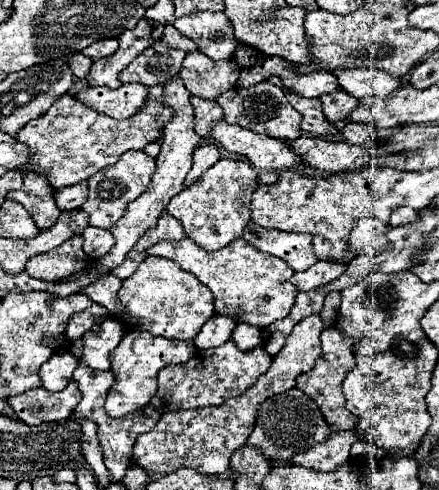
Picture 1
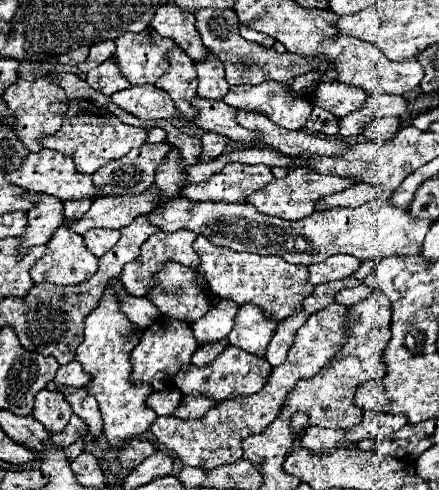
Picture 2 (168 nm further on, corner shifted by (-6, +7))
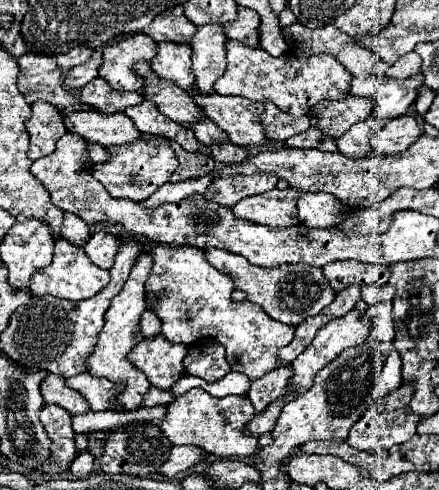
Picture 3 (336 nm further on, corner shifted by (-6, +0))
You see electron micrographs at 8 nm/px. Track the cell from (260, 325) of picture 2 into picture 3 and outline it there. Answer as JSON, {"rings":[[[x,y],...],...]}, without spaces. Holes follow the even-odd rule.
{"rings":[[[155,245],[149,251],[153,259],[151,275],[145,283],[147,299],[161,319],[161,333],[173,343],[191,345],[199,337],[215,337],[227,349],[227,361],[233,371],[245,373],[251,381],[279,367],[277,349],[291,343],[295,327],[271,319],[251,301],[231,303],[231,277],[217,271],[203,259],[203,251],[191,245]]]}

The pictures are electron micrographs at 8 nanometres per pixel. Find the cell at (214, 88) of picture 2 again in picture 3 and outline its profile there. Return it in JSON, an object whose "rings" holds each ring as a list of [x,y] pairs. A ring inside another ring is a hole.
{"rings":[[[203,25],[191,39],[193,75],[201,95],[213,95],[213,83],[225,71],[225,39],[219,25]]]}

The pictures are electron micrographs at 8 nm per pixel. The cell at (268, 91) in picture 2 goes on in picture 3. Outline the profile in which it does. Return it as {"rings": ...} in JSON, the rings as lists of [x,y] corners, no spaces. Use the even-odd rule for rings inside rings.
{"rings":[[[271,101],[265,103],[265,115],[261,117],[261,123],[265,127],[265,135],[271,141],[287,141],[289,137],[311,127],[307,117],[291,117]]]}

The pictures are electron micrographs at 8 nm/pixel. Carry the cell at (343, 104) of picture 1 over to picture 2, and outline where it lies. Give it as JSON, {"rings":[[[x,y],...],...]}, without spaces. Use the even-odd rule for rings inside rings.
{"rings":[[[321,82],[315,88],[313,106],[331,112],[335,118],[345,118],[347,114],[363,108],[367,94],[361,88],[347,86],[343,82]]]}

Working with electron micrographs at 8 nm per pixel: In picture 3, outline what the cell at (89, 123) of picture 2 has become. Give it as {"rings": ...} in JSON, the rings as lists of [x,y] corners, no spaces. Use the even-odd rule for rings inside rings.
{"rings":[[[85,141],[85,143],[87,143],[87,159],[91,165],[105,163],[111,159],[111,151],[107,147],[103,147],[99,143],[89,143],[89,141]]]}

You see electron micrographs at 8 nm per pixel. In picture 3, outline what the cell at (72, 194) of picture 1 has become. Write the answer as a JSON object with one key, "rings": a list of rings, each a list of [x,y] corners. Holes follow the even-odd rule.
{"rings":[[[65,213],[63,225],[61,225],[61,237],[67,239],[69,243],[77,243],[77,245],[85,245],[89,239],[87,233],[87,223],[83,219],[79,219],[79,215],[71,215]]]}

